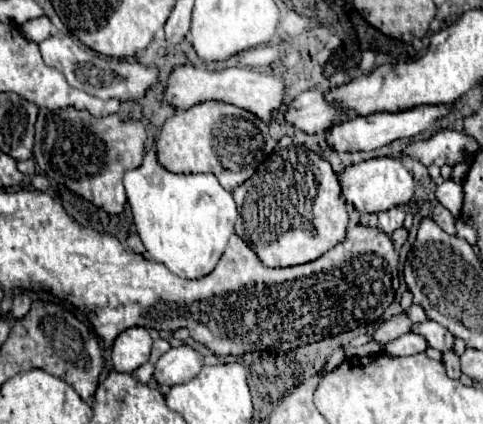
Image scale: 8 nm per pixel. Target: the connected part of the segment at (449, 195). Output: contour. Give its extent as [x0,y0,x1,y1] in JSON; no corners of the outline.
[436,181,464,209]

